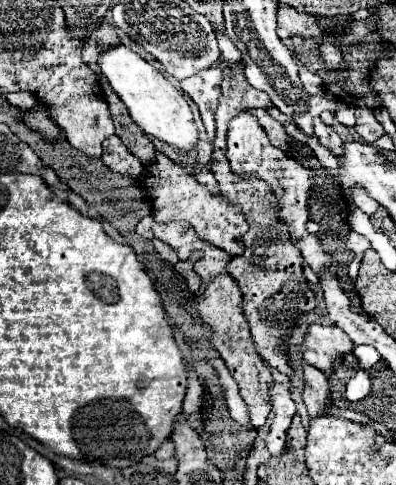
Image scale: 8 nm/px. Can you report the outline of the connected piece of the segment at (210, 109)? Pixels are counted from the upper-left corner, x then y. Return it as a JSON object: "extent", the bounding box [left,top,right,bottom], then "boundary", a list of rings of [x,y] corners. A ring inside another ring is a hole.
{"extent":[180,65,222,143],"boundary":[[[212,65],[200,73],[196,73],[194,77],[188,77],[184,81],[180,81],[180,87],[184,89],[184,93],[188,93],[192,97],[192,101],[198,105],[202,121],[206,125],[206,133],[210,143],[214,143],[216,137],[216,107],[218,107],[218,99],[222,95],[220,91],[220,81],[222,81],[222,73],[218,65]]]}

